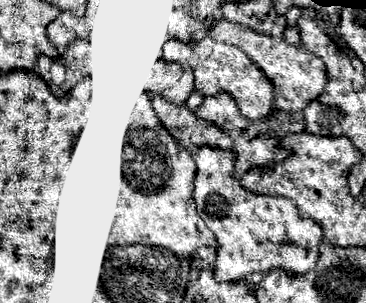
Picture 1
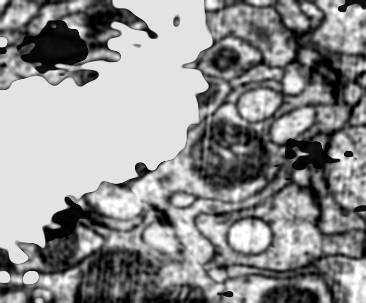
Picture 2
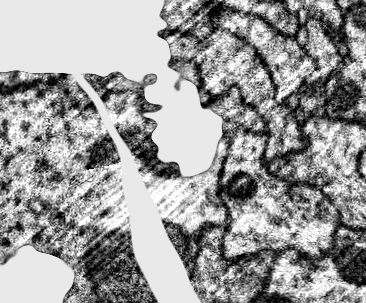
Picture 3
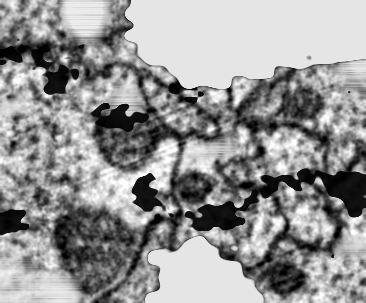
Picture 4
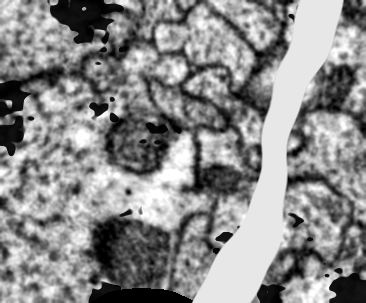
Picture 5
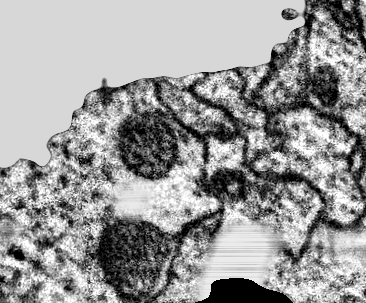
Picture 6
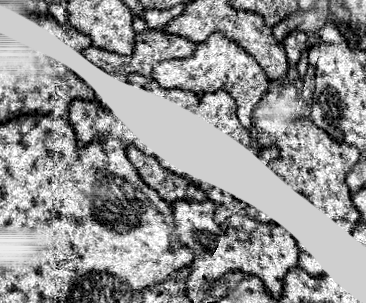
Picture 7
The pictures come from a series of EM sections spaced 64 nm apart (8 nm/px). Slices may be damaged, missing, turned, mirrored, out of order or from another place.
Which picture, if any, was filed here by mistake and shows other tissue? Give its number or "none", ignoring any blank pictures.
2

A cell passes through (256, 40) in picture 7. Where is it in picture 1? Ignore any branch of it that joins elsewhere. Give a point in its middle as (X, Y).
(298, 73)

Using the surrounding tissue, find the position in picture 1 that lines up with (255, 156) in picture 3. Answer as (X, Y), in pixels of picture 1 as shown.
(224, 177)

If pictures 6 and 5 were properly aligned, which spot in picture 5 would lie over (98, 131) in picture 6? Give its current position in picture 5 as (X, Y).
(84, 136)

